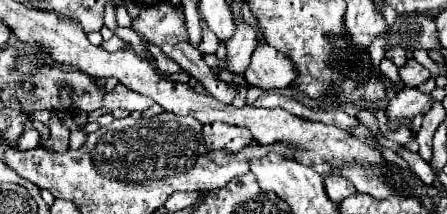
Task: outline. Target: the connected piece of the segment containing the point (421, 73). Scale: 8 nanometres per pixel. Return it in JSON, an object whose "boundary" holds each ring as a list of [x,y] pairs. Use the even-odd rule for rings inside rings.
{"boundary":[[[411,58],[405,62],[405,66],[399,68],[399,76],[405,82],[405,86],[419,86],[431,78],[431,72],[425,66],[421,66],[417,60]]]}

